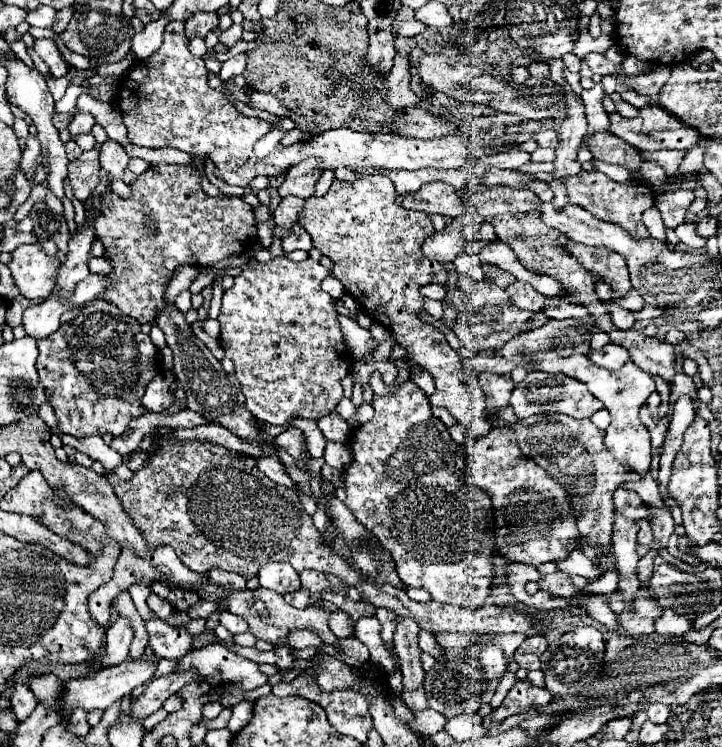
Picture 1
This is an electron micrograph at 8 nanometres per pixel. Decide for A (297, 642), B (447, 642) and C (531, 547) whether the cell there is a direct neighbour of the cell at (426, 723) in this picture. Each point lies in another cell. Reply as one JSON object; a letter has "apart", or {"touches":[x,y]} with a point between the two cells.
{"A":"apart","B":"apart","C":"apart"}

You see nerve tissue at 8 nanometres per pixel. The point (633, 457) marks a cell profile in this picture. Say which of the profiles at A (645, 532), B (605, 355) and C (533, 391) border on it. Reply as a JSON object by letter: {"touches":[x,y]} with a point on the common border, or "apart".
{"A":"apart","B":{"touches":[603,366]},"C":{"touches":[576,380]}}

